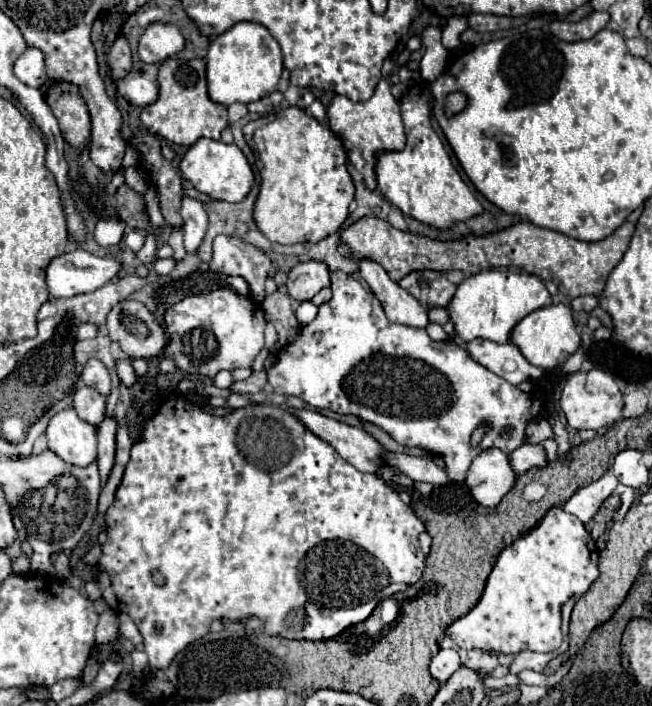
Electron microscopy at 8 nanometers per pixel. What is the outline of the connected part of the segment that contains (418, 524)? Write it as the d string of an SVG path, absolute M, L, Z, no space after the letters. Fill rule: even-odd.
M182 395L170 397L160 411L144 425L142 439L132 447L130 461L126 465L122 483L116 491L114 503L106 511L108 541L102 545L100 575L98 583L104 593L104 601L114 609L128 613L138 625L144 637L144 651L148 655L150 667L164 669L170 665L176 653L186 645L200 639L204 629L210 627L214 619L240 621L242 617L258 617L262 621L262 633L270 637L284 639L306 639L306 641L326 641L340 635L344 629L366 621L378 607L382 597L392 597L414 585L424 573L424 555L420 551L418 537L426 531L418 515L400 499L400 495L384 483L378 475L360 473L356 467L346 463L332 445L314 435L306 425L288 409L274 405L248 405L236 409L224 417L214 417L202 409L186 403ZM298 565L306 565L306 589L298 579ZM152 571L160 571L166 577L164 587L156 587L152 581Z

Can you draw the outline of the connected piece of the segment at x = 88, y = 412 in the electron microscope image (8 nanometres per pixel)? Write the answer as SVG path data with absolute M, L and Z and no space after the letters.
M78 385L74 391L74 411L78 413L80 419L92 423L92 425L100 425L104 421L104 405L106 397L100 395L98 391L94 391L92 387L86 385Z

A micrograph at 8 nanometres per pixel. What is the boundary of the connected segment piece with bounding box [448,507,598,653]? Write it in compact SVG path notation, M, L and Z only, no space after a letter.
M560 507L550 509L544 519L526 535L516 539L500 555L486 581L486 589L478 605L448 627L448 635L458 647L480 647L498 653L520 651L554 651L562 643L560 631L560 607L574 595L584 595L588 587L598 579L598 549L584 523L566 513Z

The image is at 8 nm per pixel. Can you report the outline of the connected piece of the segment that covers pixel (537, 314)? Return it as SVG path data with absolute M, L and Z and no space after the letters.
M558 303L558 305L548 305L538 311L532 311L526 315L512 331L510 341L522 351L522 355L536 367L542 369L554 369L560 367L570 355L574 355L582 343L580 333L576 331L574 319L572 319L572 309Z

